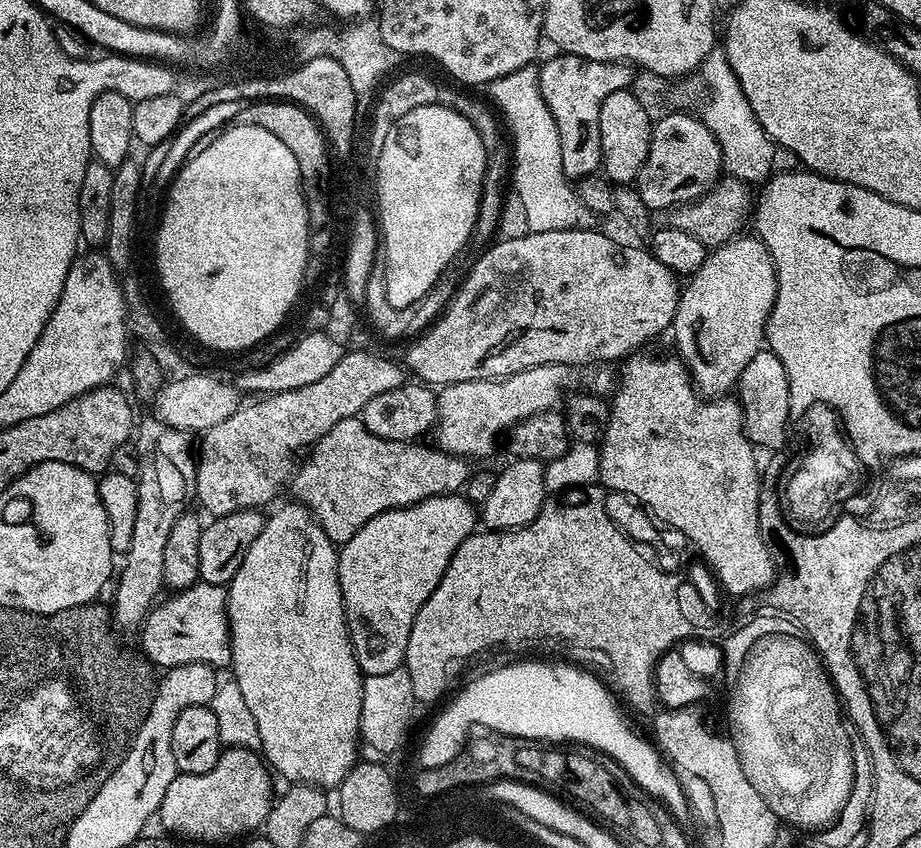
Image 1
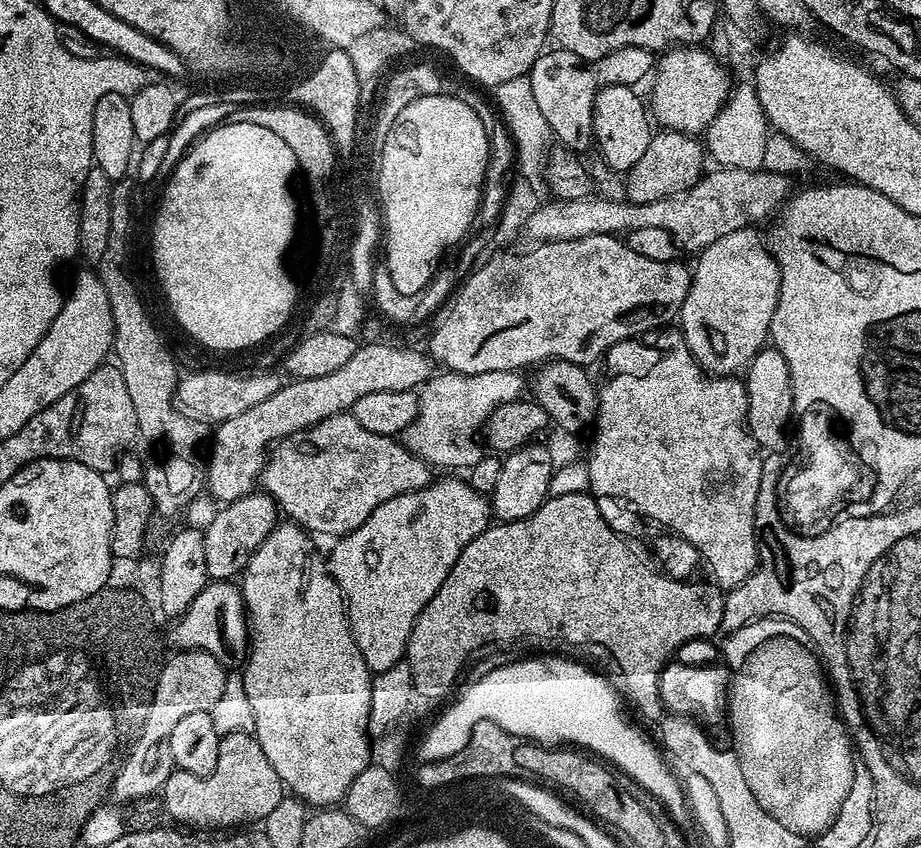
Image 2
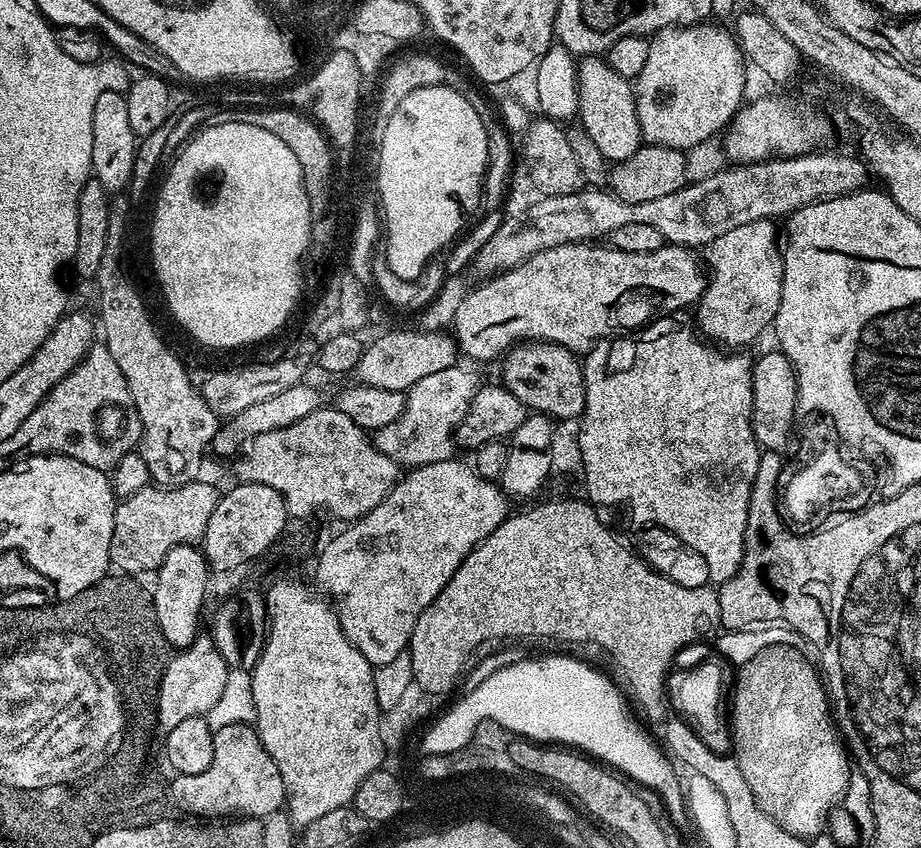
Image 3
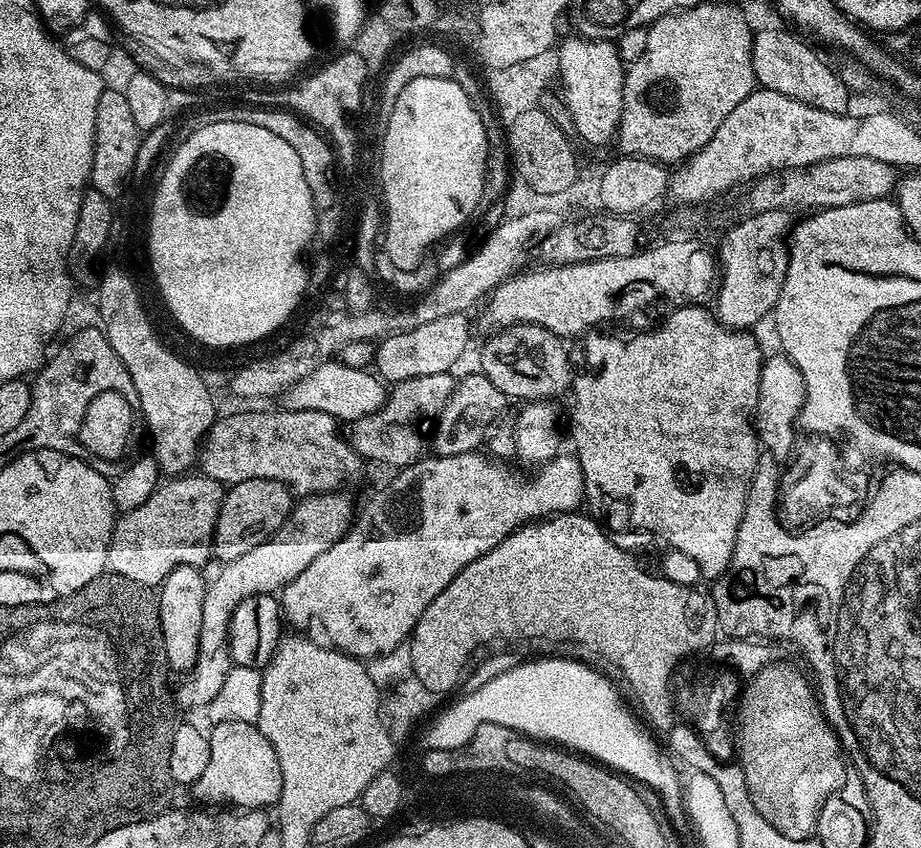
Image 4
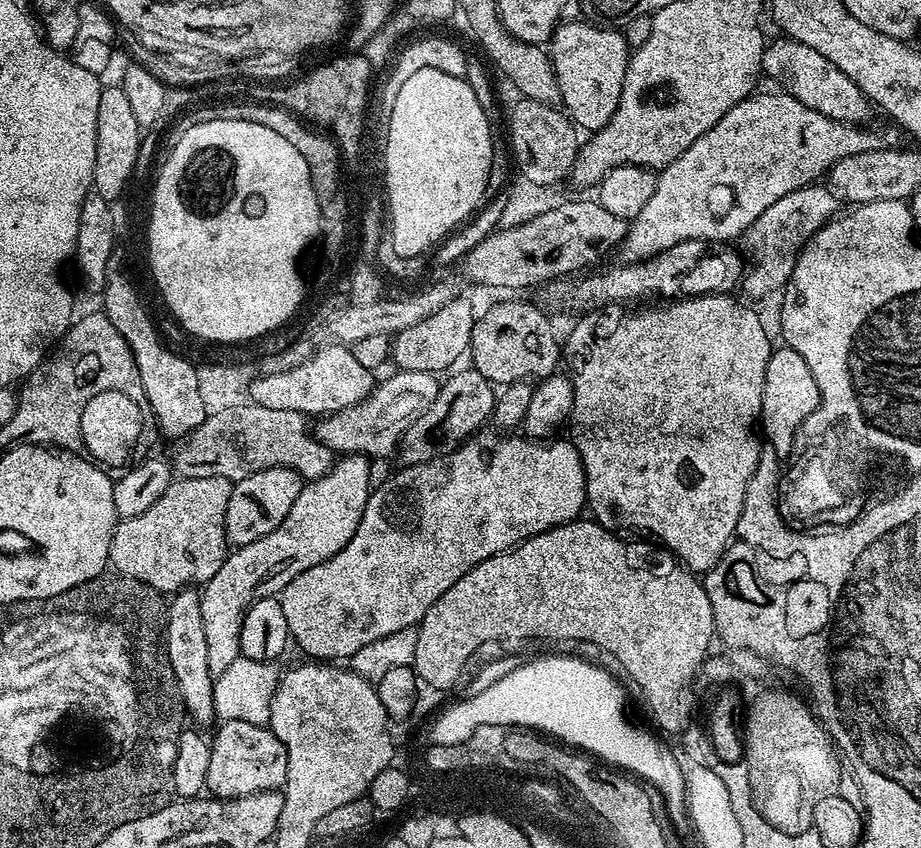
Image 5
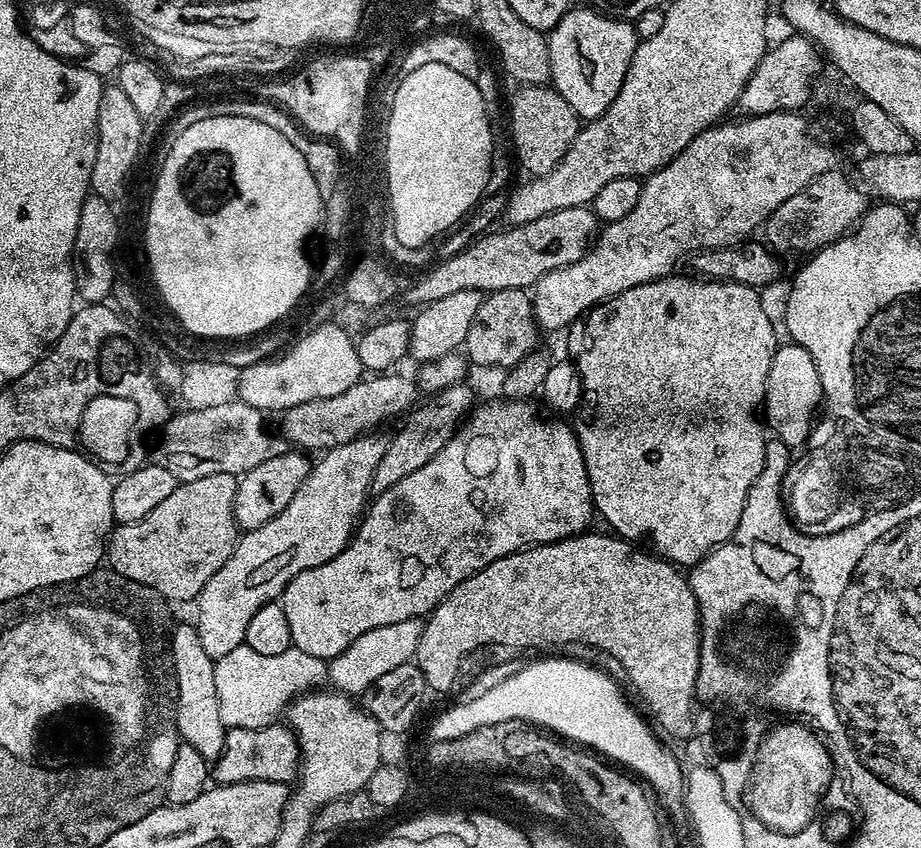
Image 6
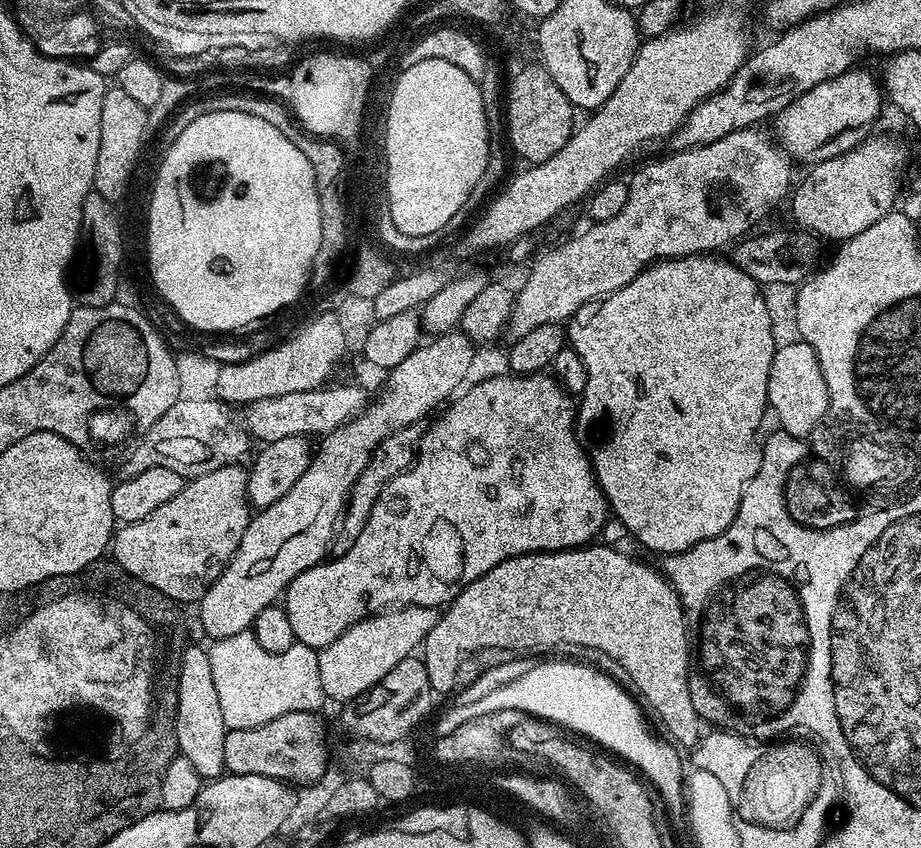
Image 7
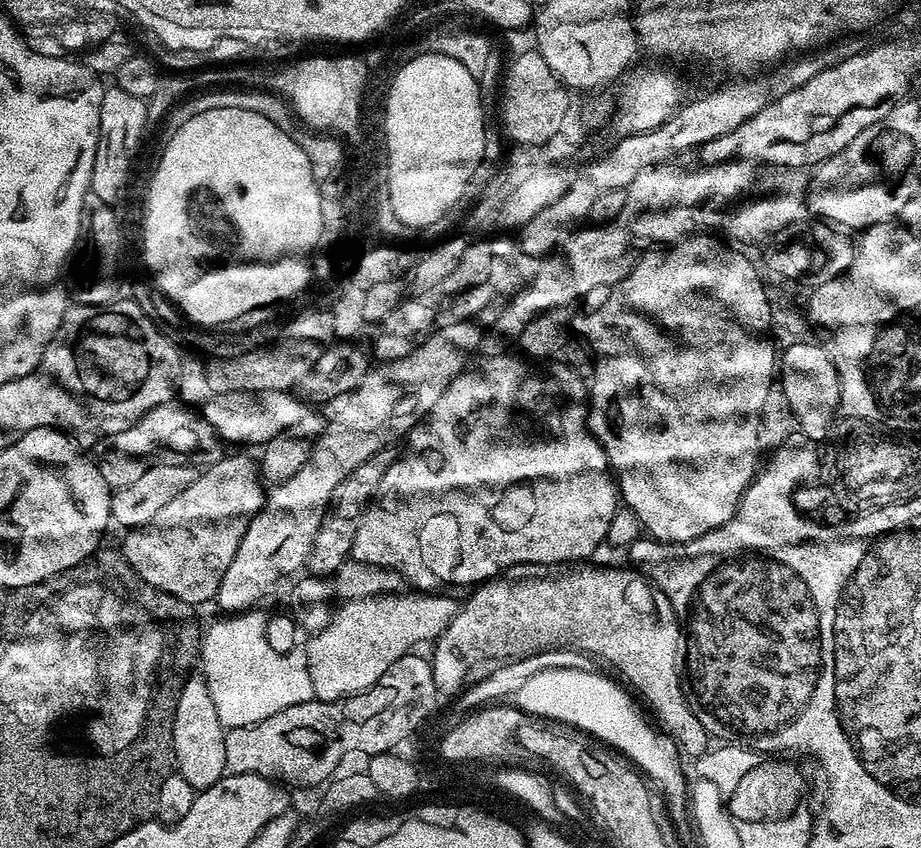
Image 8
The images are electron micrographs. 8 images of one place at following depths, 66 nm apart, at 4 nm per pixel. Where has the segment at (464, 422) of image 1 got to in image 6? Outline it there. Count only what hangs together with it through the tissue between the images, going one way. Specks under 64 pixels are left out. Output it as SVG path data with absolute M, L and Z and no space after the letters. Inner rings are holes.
M372 374L350 386L346 394L334 394L334 398L318 398L285 409L282 413L283 437L300 450L309 450L308 448L327 450L334 446L342 446L351 440L358 440L365 434L375 433L377 431L375 428L383 420L392 420L396 415L399 417L413 403L411 400L415 398L416 392L418 393L418 384L413 377L411 380L408 376L396 375Z

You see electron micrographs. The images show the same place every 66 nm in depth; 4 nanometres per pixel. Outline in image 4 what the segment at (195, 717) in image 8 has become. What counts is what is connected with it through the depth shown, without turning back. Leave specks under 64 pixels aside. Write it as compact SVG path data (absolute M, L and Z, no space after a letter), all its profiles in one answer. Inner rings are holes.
M178 566L158 585L158 603L162 622L162 642L166 642L166 658L173 673L191 673L198 658L198 638L202 635L202 602L209 581L194 566Z

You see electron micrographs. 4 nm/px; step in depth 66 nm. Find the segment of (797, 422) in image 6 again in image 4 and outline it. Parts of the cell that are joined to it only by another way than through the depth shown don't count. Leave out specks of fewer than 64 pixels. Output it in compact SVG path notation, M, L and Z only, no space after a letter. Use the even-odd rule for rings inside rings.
M783 354L769 355L764 361L760 371L760 381L758 382L758 406L754 417L754 427L756 430L756 439L759 440L761 449L769 452L774 459L784 462L793 455L794 445L796 443L796 419L804 405L806 398L806 386L802 382L802 370L794 366L790 357Z

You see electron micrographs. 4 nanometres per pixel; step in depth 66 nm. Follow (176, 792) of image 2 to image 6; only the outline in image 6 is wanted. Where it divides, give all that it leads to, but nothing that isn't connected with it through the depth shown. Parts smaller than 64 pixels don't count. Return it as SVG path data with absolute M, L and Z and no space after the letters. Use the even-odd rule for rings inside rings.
M280 722L265 728L227 729L224 749L214 762L214 776L221 784L241 784L251 780L288 784L297 779L299 770L300 746L291 728Z

